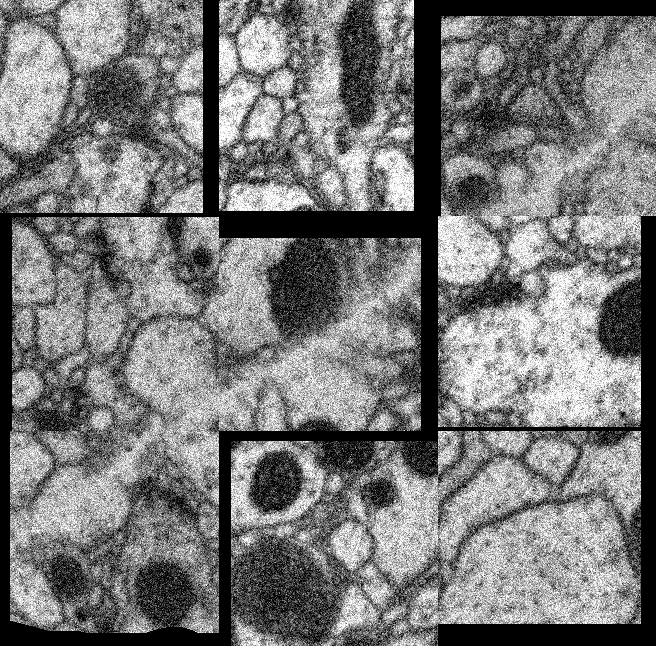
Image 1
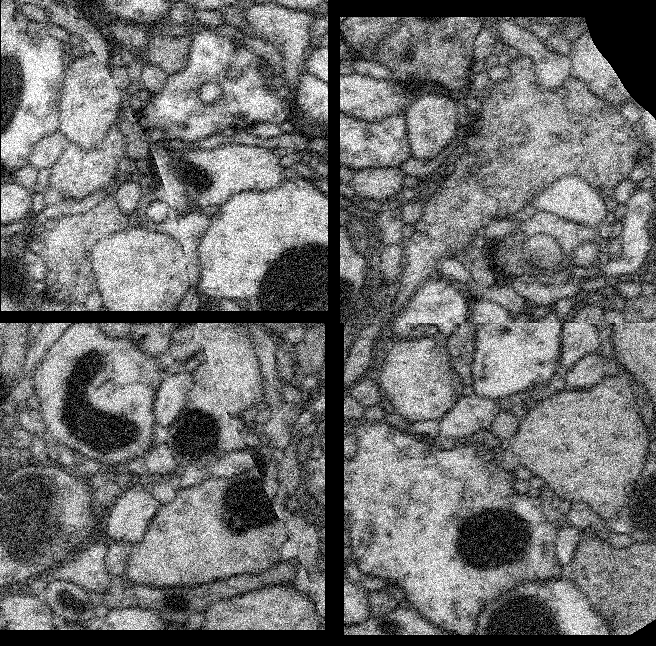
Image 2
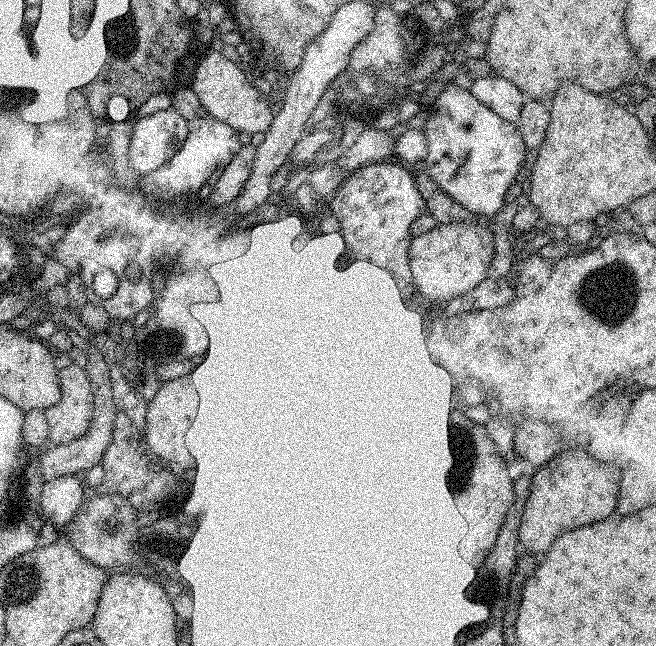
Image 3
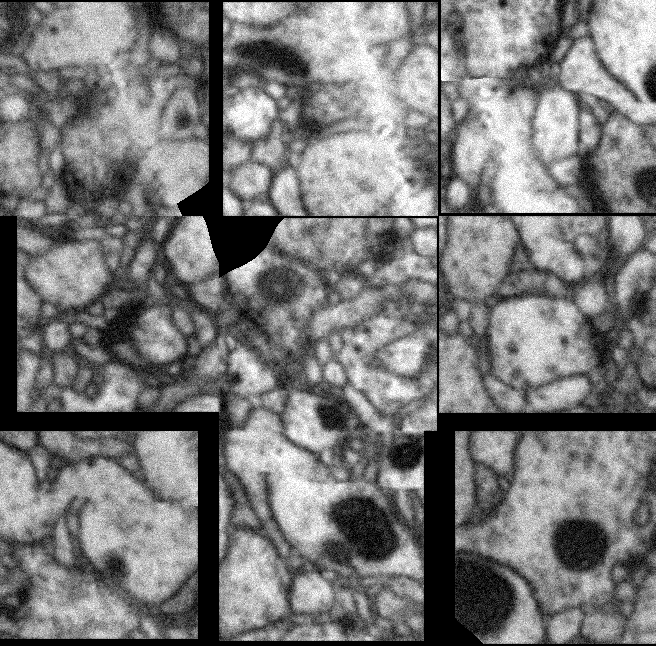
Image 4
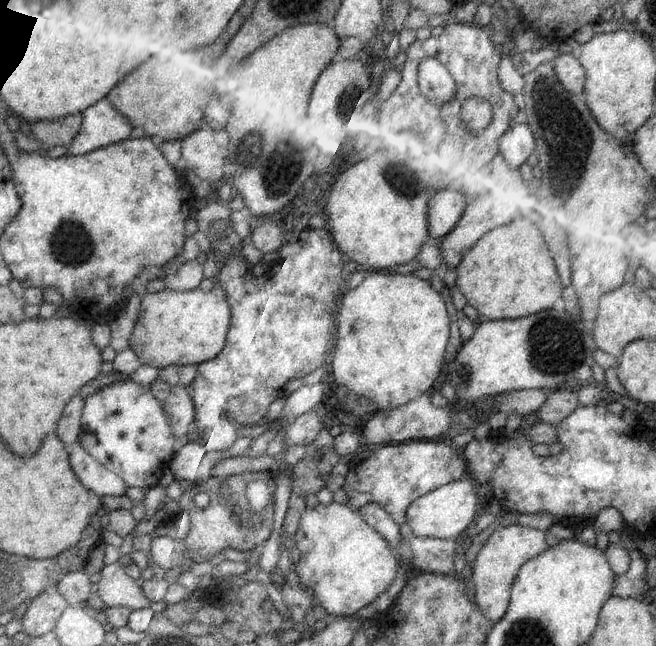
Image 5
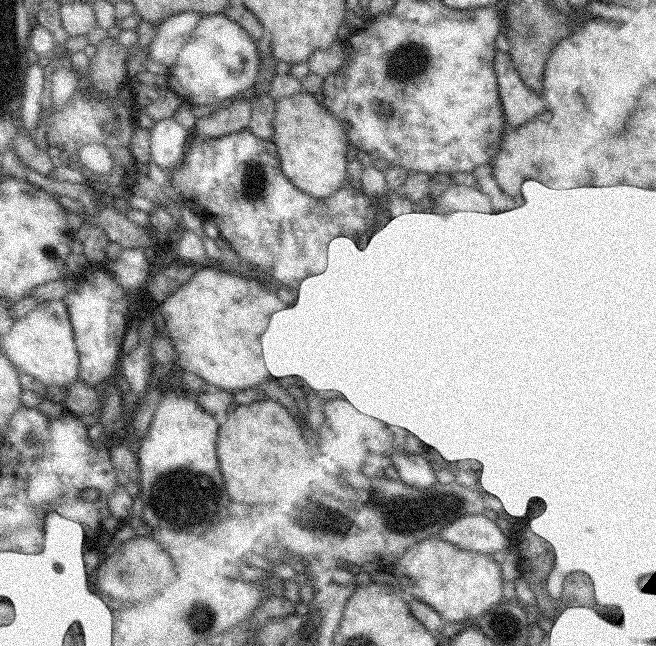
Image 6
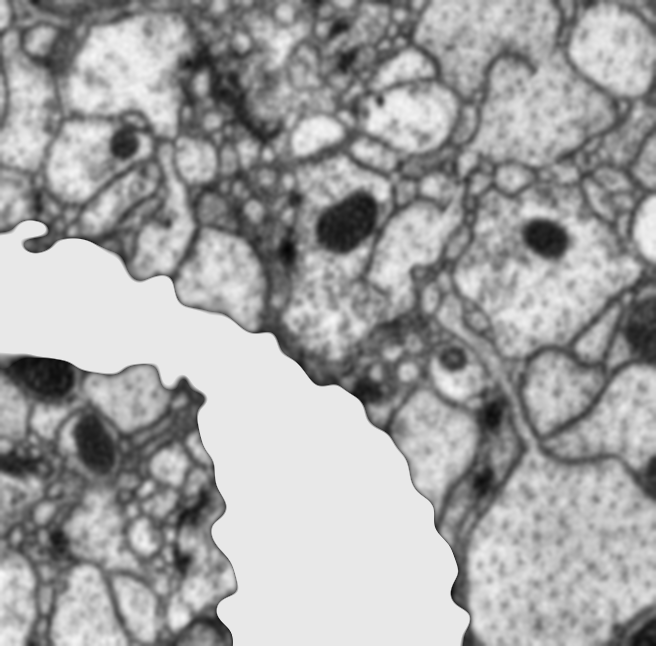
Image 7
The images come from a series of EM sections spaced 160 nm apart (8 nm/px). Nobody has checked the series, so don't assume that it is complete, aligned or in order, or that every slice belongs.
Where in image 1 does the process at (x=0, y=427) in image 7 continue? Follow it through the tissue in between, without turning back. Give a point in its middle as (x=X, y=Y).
(x=60, y=328)

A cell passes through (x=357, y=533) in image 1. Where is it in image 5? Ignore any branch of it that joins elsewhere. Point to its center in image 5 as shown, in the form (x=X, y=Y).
(x=341, y=99)

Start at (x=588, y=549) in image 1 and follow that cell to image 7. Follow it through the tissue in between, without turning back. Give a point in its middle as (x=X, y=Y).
(x=568, y=554)

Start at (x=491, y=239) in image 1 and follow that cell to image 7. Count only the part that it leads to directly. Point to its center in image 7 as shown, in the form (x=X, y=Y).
(x=413, y=238)

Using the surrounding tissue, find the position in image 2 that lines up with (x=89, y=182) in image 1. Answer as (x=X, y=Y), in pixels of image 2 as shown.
(x=200, y=79)

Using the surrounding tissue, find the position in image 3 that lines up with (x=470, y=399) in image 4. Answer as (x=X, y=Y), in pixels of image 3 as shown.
(x=555, y=147)

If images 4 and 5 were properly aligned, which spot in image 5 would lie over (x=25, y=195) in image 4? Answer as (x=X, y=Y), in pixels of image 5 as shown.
(x=147, y=583)

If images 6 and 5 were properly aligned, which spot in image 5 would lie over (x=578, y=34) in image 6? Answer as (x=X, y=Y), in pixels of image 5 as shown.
(x=22, y=92)

